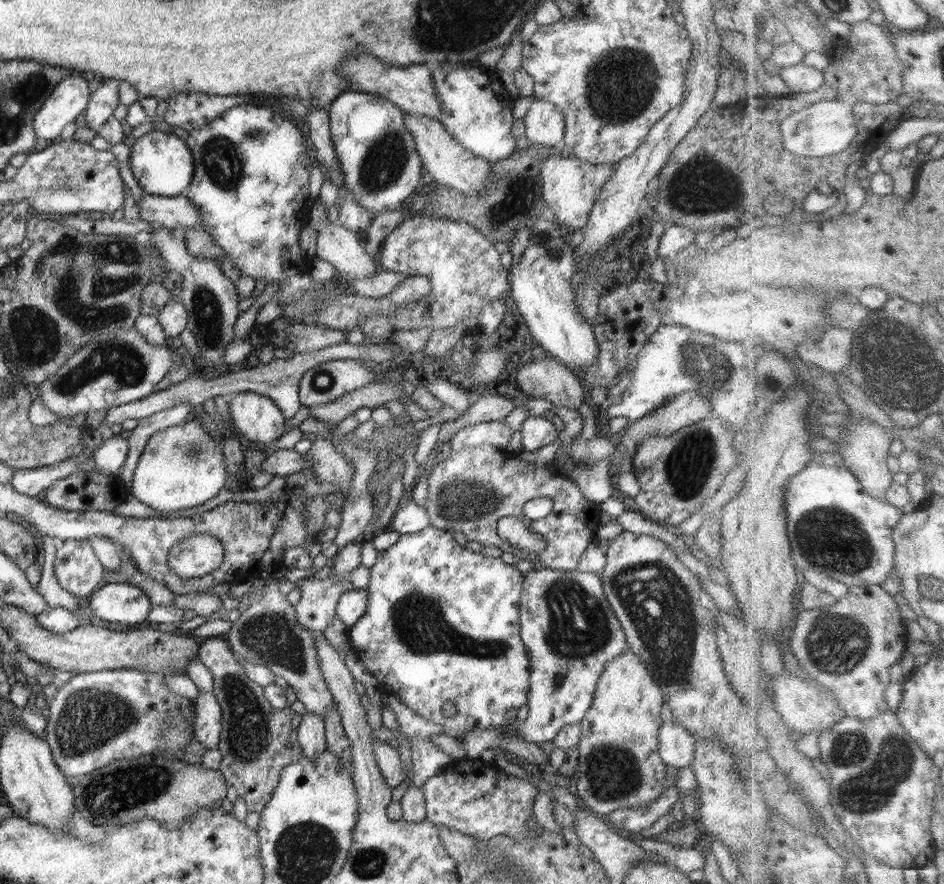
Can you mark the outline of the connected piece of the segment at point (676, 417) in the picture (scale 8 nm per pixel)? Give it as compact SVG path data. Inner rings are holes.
M695 390L686 391L646 416L631 422L625 429L621 442L628 454L633 455L647 436L670 436L685 426L712 416L712 413L713 408L708 397Z

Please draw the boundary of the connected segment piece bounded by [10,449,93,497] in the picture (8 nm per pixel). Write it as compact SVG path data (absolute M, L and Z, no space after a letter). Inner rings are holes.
M84 450L76 458L70 458L53 466L44 466L32 469L20 469L14 472L11 485L14 490L26 496L36 497L42 490L47 490L57 480L70 476L76 469L82 467L86 459L93 457L92 450Z

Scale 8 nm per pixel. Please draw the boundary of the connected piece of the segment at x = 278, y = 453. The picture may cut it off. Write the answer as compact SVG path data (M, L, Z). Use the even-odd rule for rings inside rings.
M278 449L269 453L268 458L261 462L260 471L268 472L274 477L286 477L302 469L312 467L312 459L300 455L295 449Z

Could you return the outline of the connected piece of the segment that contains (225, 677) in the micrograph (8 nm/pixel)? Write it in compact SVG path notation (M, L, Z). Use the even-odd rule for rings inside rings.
M206 637L206 640L199 640L199 646L198 659L210 669L214 695L222 712L221 739L217 746L222 754L219 771L226 783L238 791L249 812L262 812L280 782L281 770L303 755L297 730L305 715L297 714L288 707L283 710L272 708L265 698L263 687L246 675L224 638Z

